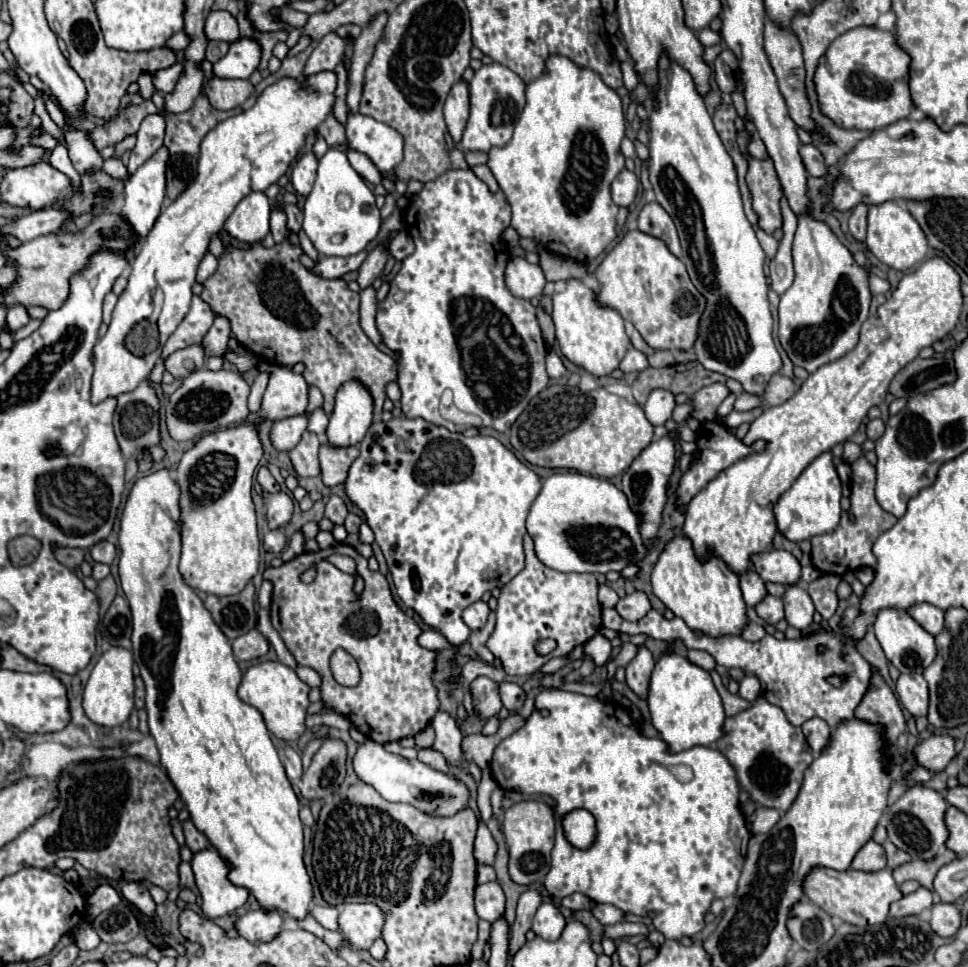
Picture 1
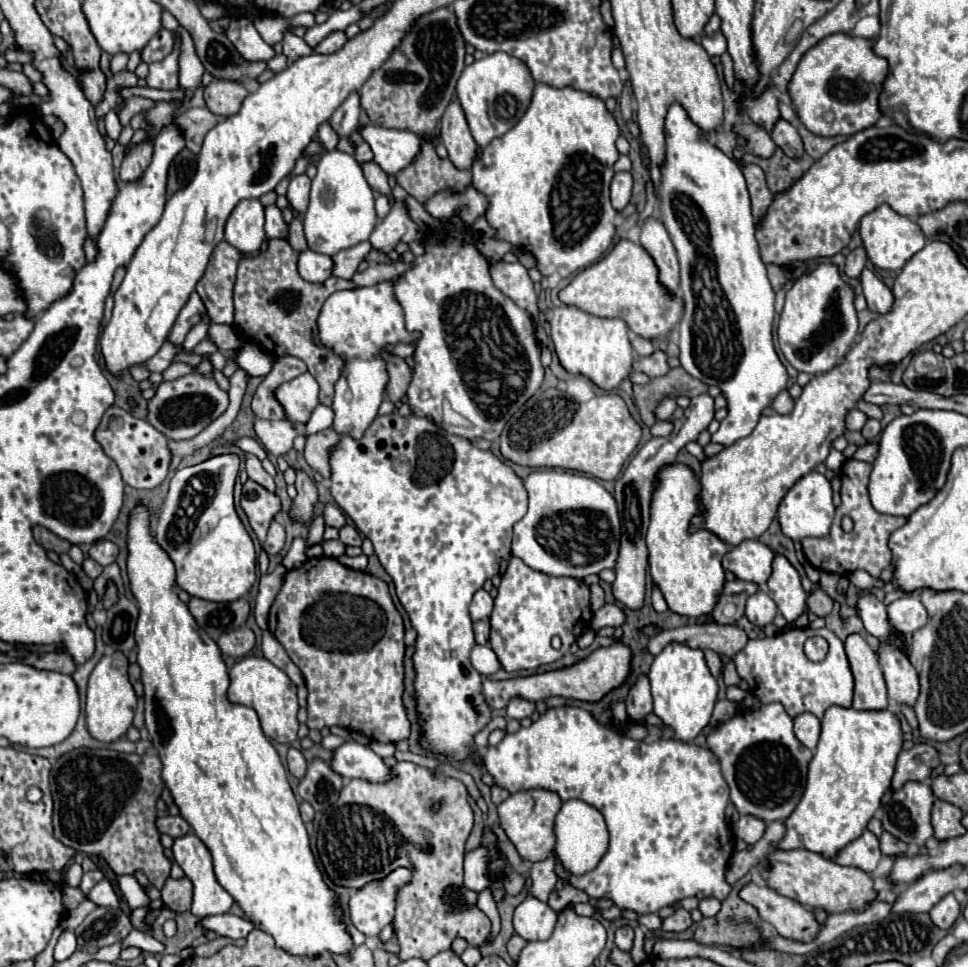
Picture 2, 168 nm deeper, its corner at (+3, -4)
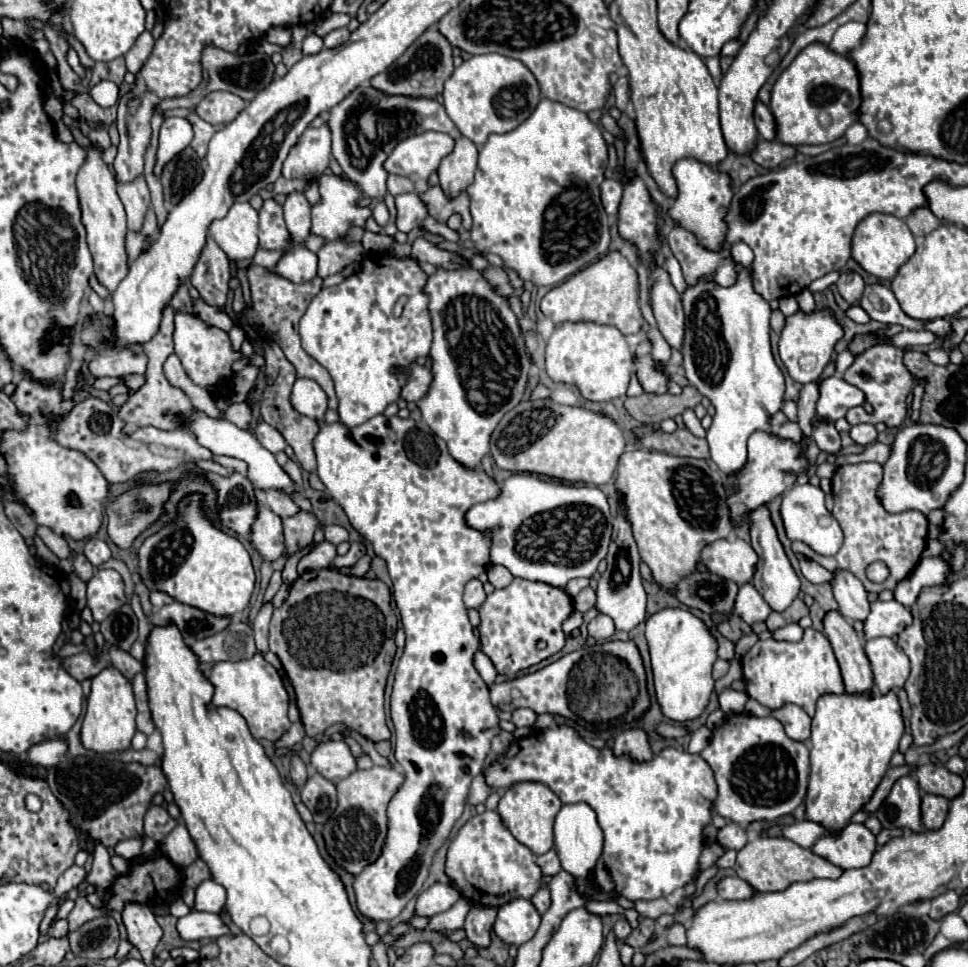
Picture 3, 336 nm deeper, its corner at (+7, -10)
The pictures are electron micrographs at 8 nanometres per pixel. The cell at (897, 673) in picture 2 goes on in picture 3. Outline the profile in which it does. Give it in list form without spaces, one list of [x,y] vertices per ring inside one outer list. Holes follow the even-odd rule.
[[[873,638],[865,642],[865,654],[871,662],[873,682],[879,692],[901,688],[909,676],[909,658],[893,638]]]

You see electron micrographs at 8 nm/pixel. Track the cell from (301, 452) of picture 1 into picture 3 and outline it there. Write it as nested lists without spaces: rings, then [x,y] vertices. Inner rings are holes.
[[[299,512],[293,518],[283,518],[283,530],[285,530],[285,546],[287,556],[307,548],[313,544],[313,532],[319,526],[317,518],[309,512]]]

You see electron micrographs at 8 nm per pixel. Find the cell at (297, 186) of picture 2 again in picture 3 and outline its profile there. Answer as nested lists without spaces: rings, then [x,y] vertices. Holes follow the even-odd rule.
[[[293,192],[287,196],[283,208],[285,208],[287,230],[291,232],[291,242],[305,244],[307,236],[311,234],[311,204],[303,194]]]

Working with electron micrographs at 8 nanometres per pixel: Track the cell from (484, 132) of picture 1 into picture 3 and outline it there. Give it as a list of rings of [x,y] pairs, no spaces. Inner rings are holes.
[[[479,54],[467,58],[459,68],[453,70],[453,74],[445,80],[445,88],[443,88],[443,106],[447,110],[447,116],[453,120],[457,130],[475,144],[485,144],[487,136],[493,132],[505,134],[517,128],[533,114],[539,100],[541,100],[541,90],[533,72],[521,60],[503,54]]]

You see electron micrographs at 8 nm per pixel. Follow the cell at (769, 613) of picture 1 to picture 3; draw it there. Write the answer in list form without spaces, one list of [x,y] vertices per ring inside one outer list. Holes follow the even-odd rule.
[[[741,584],[733,604],[733,612],[739,618],[743,618],[747,624],[753,624],[753,622],[767,620],[767,616],[771,614],[771,608],[763,600],[763,596],[753,588],[753,584]]]

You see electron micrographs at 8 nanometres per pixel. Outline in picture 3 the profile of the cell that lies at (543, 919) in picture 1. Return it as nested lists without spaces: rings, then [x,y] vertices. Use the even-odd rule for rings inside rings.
[[[517,898],[509,904],[503,904],[497,910],[497,918],[493,922],[493,932],[505,942],[513,946],[521,946],[531,940],[539,928],[541,916],[531,904],[531,900]]]

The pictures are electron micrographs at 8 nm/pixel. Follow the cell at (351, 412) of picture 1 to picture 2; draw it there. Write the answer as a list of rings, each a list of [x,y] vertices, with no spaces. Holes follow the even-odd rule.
[[[383,282],[371,288],[357,288],[357,290],[341,290],[331,294],[319,314],[319,338],[321,342],[331,348],[335,354],[345,358],[345,368],[341,378],[335,384],[335,398],[333,398],[333,430],[341,436],[351,436],[359,440],[365,428],[375,420],[379,404],[385,398],[385,382],[387,370],[385,362],[377,356],[377,352],[385,344],[397,342],[413,342],[417,334],[409,334],[403,322],[403,310],[393,298],[391,282]]]

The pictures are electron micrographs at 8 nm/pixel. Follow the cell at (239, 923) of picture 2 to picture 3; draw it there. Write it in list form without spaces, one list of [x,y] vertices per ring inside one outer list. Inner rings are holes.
[[[189,912],[177,920],[177,932],[183,940],[217,940],[223,934],[229,934],[229,928],[223,924],[219,914],[211,912]]]

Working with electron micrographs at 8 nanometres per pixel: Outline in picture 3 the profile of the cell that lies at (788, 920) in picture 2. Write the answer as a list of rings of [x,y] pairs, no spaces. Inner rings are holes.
[[[727,876],[717,882],[717,894],[723,900],[743,900],[743,898],[753,896],[753,892],[755,890],[737,876]]]

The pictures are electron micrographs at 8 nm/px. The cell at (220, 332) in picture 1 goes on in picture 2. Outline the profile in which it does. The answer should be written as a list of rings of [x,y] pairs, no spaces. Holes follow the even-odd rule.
[[[219,242],[209,266],[197,284],[197,292],[207,308],[211,322],[233,324],[233,284],[241,252],[227,242]]]

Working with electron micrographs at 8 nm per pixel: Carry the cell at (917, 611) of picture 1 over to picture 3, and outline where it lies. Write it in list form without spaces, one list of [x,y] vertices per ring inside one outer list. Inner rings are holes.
[[[875,600],[871,602],[869,616],[863,620],[863,638],[871,640],[877,636],[897,636],[911,624],[911,620],[911,612],[897,600]]]

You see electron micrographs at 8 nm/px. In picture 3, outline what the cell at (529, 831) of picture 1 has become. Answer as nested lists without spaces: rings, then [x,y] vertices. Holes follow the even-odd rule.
[[[517,782],[503,790],[497,812],[521,844],[525,844],[533,854],[541,854],[553,846],[553,822],[561,806],[561,800],[551,792],[549,786],[541,782]]]

